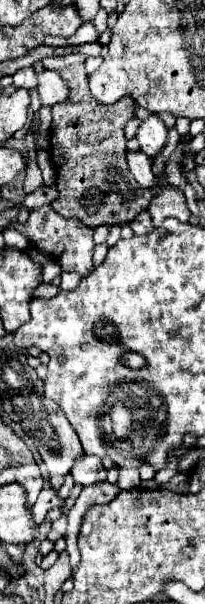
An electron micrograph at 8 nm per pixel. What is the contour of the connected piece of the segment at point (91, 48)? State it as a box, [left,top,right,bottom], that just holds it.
[64,43,102,57]

